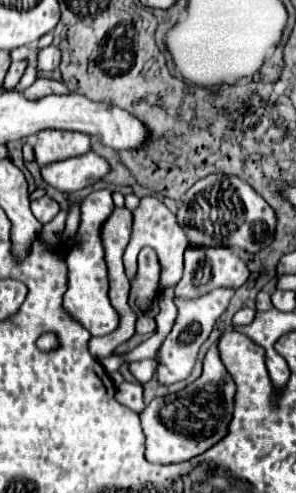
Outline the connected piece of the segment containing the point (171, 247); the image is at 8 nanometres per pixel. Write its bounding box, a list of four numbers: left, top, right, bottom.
[125,196,187,294]

